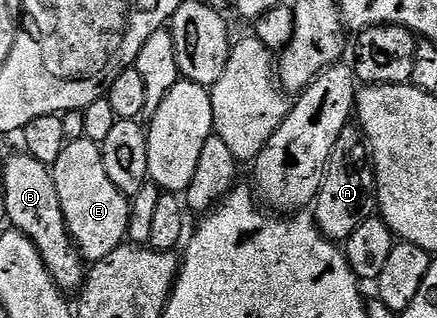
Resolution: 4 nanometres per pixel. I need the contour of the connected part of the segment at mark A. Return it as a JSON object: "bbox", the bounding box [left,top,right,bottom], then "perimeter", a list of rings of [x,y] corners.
{"bbox":[314,125,376,241],"perimeter":[[[356,125],[342,129],[332,150],[328,167],[324,170],[324,180],[314,200],[316,228],[327,239],[343,241],[362,225],[362,221],[373,218],[376,205],[376,173],[369,162],[368,144]]]}

